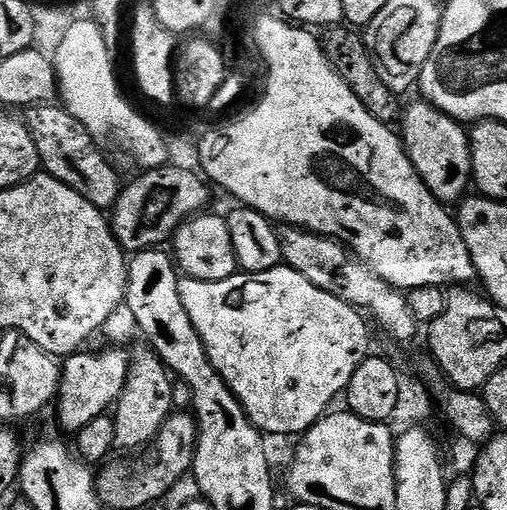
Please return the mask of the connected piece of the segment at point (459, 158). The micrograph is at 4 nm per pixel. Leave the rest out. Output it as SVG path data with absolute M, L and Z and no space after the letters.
M417 100L412 102L407 109L405 106L401 114L402 144L406 146L406 154L410 156L410 161L420 175L420 179L428 187L428 191L432 191L436 200L443 203L451 203L450 201L454 200L457 202L467 192L465 191L466 184L469 186L472 181L470 139L467 130L448 114L441 113L429 101Z

